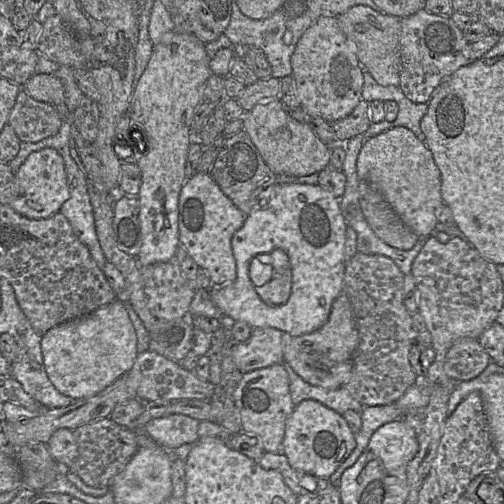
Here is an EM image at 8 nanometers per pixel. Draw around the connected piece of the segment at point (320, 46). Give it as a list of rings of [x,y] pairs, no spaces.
[[[321,16],[304,32],[291,56],[291,67],[291,76],[295,80],[296,96],[300,102],[300,108],[314,117],[319,117],[333,124],[348,116],[362,100],[364,68],[341,30],[337,17]]]

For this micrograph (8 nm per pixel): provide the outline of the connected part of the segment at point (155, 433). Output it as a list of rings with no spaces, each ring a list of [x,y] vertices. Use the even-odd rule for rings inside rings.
[[[176,413],[150,420],[143,432],[167,451],[173,451],[183,444],[193,444],[200,438],[199,423],[197,419]]]

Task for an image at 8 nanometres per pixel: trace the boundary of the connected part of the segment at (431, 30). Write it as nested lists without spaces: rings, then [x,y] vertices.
[[[424,8],[401,18],[399,36],[400,80],[399,87],[414,103],[428,103],[433,91],[444,78],[470,63],[463,54],[467,44],[462,31],[448,17],[427,12]]]

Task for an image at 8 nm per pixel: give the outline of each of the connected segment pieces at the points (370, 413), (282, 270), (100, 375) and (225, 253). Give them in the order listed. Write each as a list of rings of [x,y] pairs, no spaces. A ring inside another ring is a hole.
[[[395,403],[377,406],[365,406],[361,414],[361,429],[355,434],[356,446],[346,460],[328,478],[332,485],[338,487],[340,478],[344,471],[357,461],[363,450],[368,445],[372,434],[380,426],[402,416],[405,415],[402,415]]]
[[[281,249],[269,253],[272,258],[272,279],[256,291],[264,302],[280,306],[287,302],[292,287],[292,275],[288,255]]]
[[[118,299],[95,311],[59,324],[48,330],[41,339],[46,373],[55,388],[75,400],[93,396],[104,390],[133,366],[137,352],[137,336],[129,318],[126,304]]]
[[[196,172],[183,184],[178,200],[179,242],[194,262],[207,271],[214,287],[224,287],[236,280],[236,260],[232,251],[231,239],[234,233],[243,226],[246,217],[247,215],[222,192],[210,174]]]

